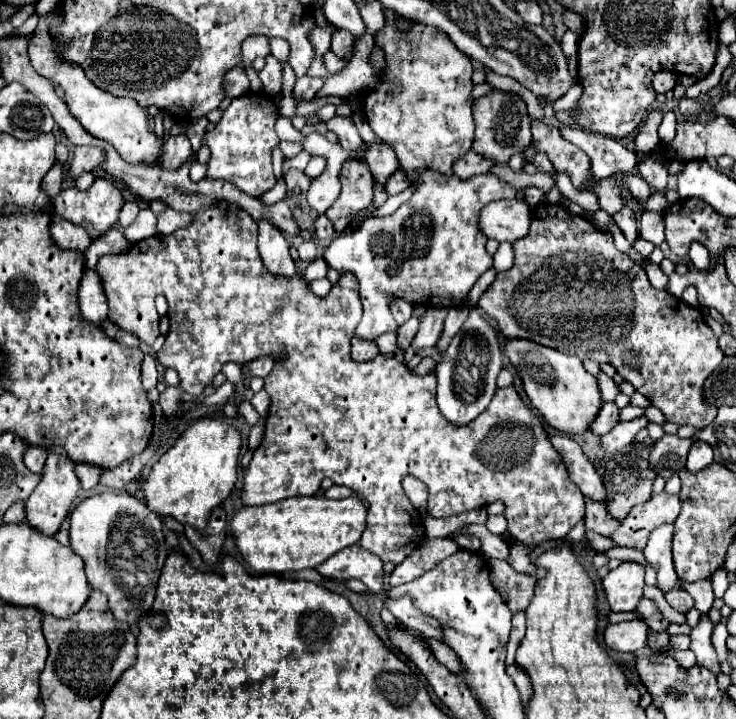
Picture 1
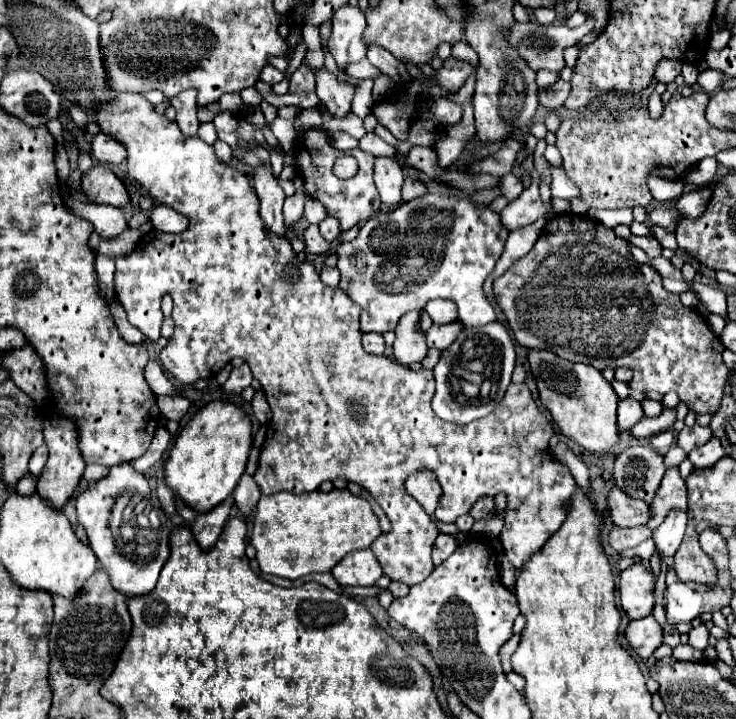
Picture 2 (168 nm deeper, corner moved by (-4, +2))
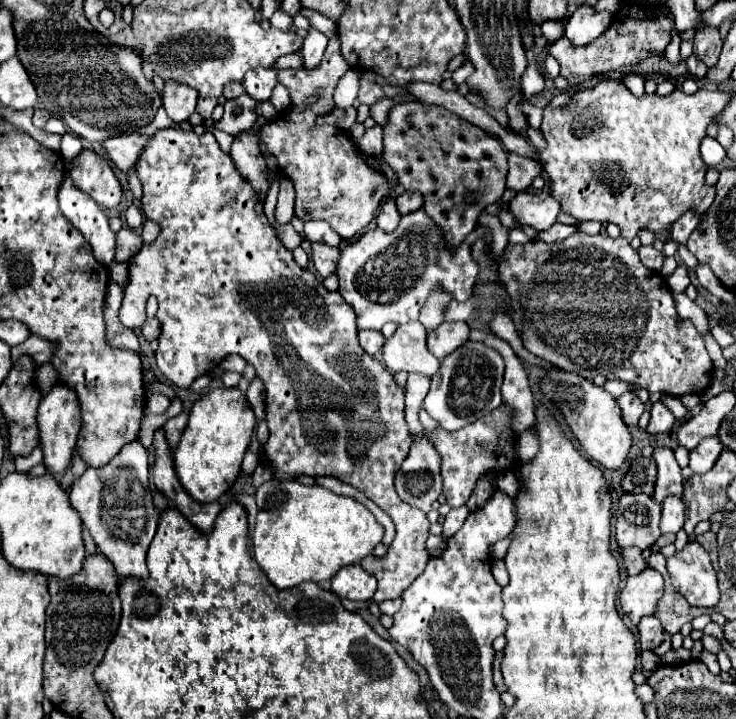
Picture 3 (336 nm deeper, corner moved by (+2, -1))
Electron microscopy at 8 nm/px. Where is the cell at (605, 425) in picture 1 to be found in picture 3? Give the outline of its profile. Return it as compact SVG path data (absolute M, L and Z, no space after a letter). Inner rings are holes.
M625 393L625 395L621 395L621 397L617 399L617 403L619 403L619 407L621 407L621 417L623 417L625 425L627 425L627 427L635 427L637 421L639 421L639 417L641 417L641 413L645 411L641 399L635 397L633 393Z

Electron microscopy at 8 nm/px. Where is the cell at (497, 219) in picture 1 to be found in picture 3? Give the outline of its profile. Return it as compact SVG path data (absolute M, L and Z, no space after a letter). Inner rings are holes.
M517 193L509 201L509 211L519 225L545 231L557 221L559 201L549 193Z

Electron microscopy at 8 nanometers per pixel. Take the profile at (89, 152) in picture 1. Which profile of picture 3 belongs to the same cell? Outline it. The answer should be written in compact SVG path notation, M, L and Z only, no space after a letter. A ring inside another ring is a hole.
M129 133L129 135L117 135L117 137L109 137L103 141L103 147L109 155L109 159L121 169L121 171L129 171L141 149L145 147L147 137L145 135L137 135L137 133Z

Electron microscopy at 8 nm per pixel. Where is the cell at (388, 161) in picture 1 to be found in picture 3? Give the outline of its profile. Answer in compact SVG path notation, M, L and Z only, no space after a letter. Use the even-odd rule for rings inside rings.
M389 197L389 199L381 205L381 211L379 211L379 215L377 215L377 227L381 227L383 231L395 231L399 219L401 219L401 215L399 215L399 211L397 211L395 199Z

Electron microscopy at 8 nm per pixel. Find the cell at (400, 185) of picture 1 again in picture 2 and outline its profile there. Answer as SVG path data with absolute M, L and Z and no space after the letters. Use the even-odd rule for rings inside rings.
M407 178L405 184L403 184L403 202L409 202L409 200L415 200L419 196L425 196L427 194L427 186L423 182L419 182L417 178Z

